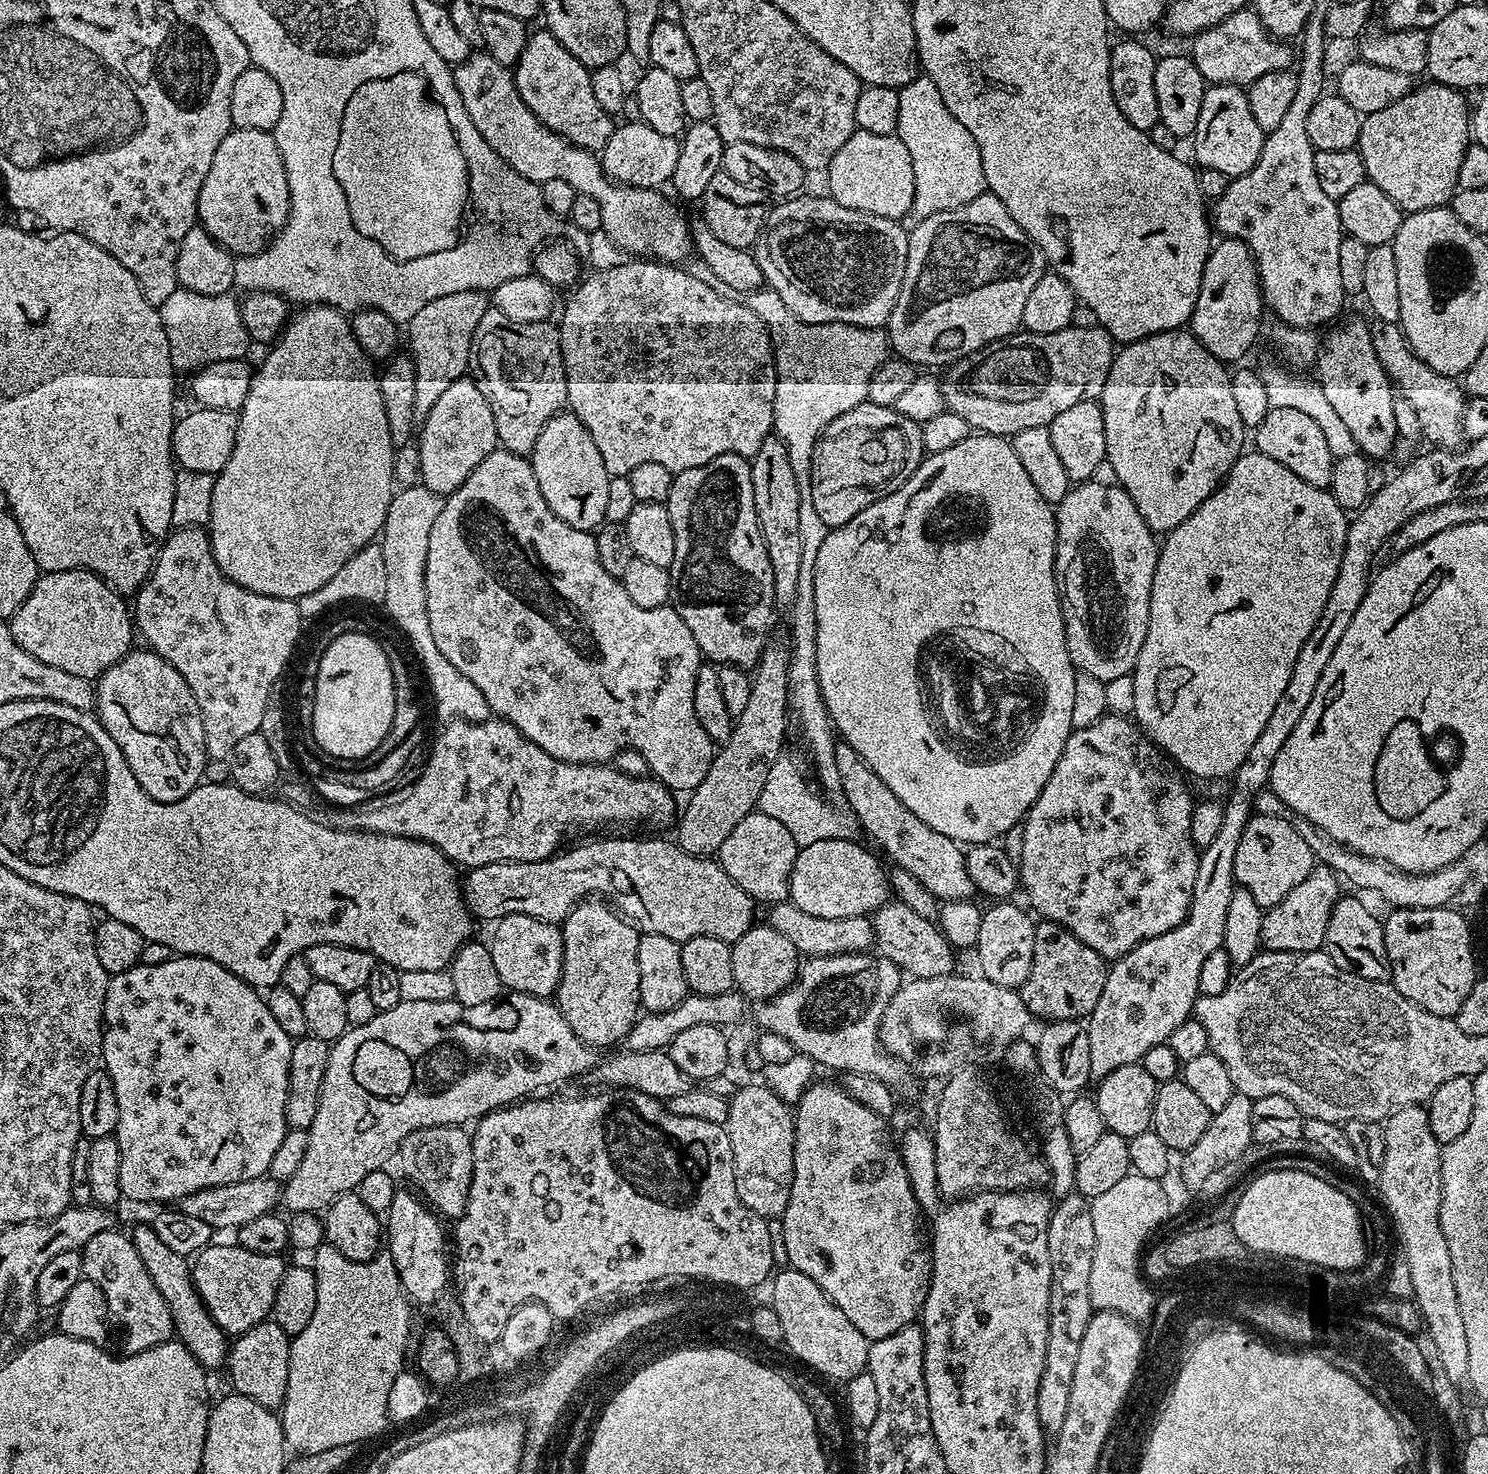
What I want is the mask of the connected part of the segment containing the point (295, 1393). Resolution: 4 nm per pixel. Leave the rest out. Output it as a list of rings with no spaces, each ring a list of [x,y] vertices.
[[[323,1243],[310,1256],[310,1267],[318,1282],[318,1303],[306,1330],[290,1340],[290,1378],[284,1406],[279,1413],[284,1428],[284,1442],[296,1454],[316,1454],[346,1443],[359,1445],[389,1427],[386,1398],[394,1378],[405,1371],[404,1351],[412,1328],[409,1297],[398,1278],[398,1270],[388,1254],[366,1262],[346,1258],[330,1243]]]

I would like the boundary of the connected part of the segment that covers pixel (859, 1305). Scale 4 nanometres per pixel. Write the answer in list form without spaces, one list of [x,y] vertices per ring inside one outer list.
[[[813,1082],[808,1085],[804,1096],[794,1108],[794,1119],[796,1121],[796,1133],[794,1134],[794,1178],[790,1190],[790,1202],[786,1206],[782,1217],[784,1223],[784,1252],[788,1255],[787,1263],[797,1268],[802,1274],[814,1278],[820,1289],[831,1298],[834,1303],[854,1322],[854,1326],[862,1333],[867,1340],[874,1341],[878,1338],[890,1338],[890,1334],[898,1334],[910,1323],[913,1323],[921,1315],[924,1307],[924,1300],[928,1296],[928,1287],[932,1281],[932,1254],[930,1251],[930,1240],[926,1235],[926,1224],[920,1221],[922,1209],[916,1201],[916,1195],[910,1184],[910,1178],[906,1172],[904,1160],[900,1156],[900,1149],[897,1141],[892,1141],[888,1133],[889,1121],[885,1117],[874,1114],[845,1092],[839,1083],[819,1084]]]

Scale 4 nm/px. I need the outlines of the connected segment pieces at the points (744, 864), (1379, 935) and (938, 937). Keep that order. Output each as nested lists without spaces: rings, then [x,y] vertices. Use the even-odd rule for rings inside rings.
[[[753,810],[734,830],[730,838],[722,842],[718,859],[726,874],[746,890],[752,899],[764,906],[785,903],[791,890],[791,872],[794,870],[798,849],[790,830],[778,822],[778,818],[770,818],[770,814]]]
[[[1344,894],[1336,901],[1334,910],[1330,914],[1330,922],[1326,926],[1324,948],[1328,957],[1334,962],[1334,966],[1338,966],[1350,974],[1358,974],[1358,978],[1387,981],[1390,973],[1384,941],[1384,925],[1381,917],[1379,915],[1376,917],[1359,900],[1361,897],[1356,896]]]
[[[898,898],[884,904],[871,917],[876,928],[879,955],[886,956],[917,980],[940,980],[953,975],[957,953],[948,939],[941,934],[936,920],[922,918],[915,910],[910,910]]]

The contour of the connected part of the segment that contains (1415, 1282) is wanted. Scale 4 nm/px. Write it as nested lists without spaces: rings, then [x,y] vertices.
[[[1407,1104],[1393,1112],[1382,1124],[1384,1130],[1384,1153],[1380,1167],[1380,1196],[1384,1199],[1383,1211],[1394,1229],[1394,1236],[1400,1239],[1400,1248],[1404,1251],[1404,1260],[1408,1263],[1408,1280],[1412,1283],[1411,1299],[1420,1311],[1423,1331],[1434,1338],[1439,1360],[1450,1378],[1457,1386],[1468,1379],[1470,1352],[1466,1347],[1466,1326],[1462,1326],[1462,1310],[1458,1306],[1458,1290],[1454,1290],[1454,1274],[1450,1262],[1450,1250],[1446,1238],[1440,1229],[1440,1203],[1442,1202],[1442,1178],[1440,1177],[1440,1153],[1442,1146],[1430,1130],[1430,1118],[1427,1107],[1419,1104]]]

